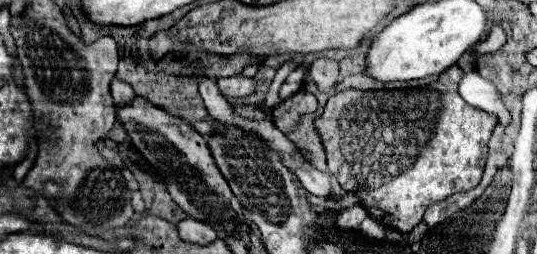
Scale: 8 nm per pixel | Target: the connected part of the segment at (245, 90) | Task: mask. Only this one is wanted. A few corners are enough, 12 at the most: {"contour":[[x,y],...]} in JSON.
{"contour":[[254,77],[218,79],[224,97],[246,97],[256,91]]}

